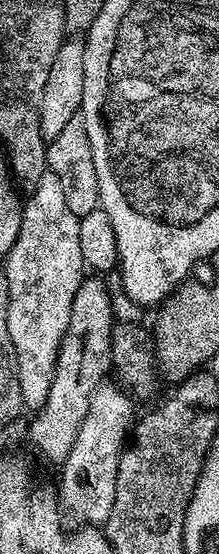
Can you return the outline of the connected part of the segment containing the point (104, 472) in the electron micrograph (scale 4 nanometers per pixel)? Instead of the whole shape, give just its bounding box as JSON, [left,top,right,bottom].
[57,382,137,526]

